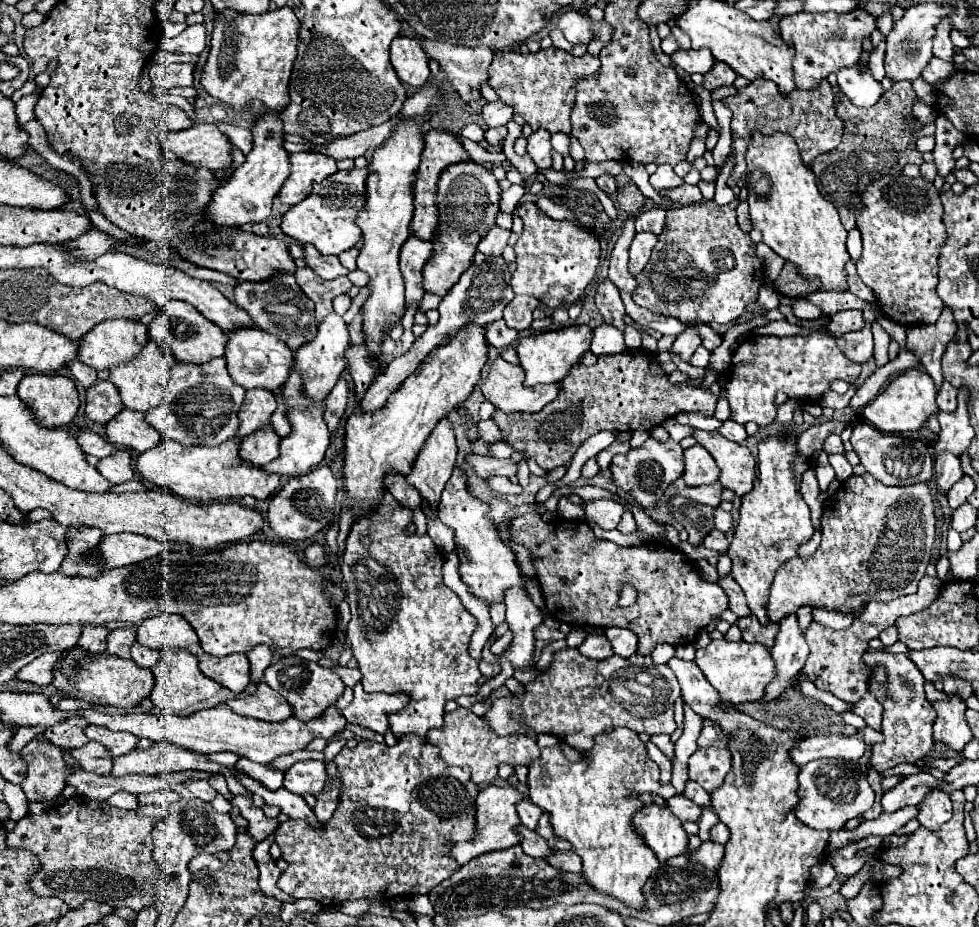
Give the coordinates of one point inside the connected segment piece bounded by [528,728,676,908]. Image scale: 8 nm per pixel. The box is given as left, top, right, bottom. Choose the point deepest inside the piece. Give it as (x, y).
(591, 802)

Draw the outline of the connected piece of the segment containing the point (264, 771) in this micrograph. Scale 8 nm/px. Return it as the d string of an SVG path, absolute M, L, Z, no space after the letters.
M240 758L240 760L234 764L234 770L240 772L240 774L250 776L250 778L254 778L254 780L258 780L264 788L270 788L270 790L278 790L278 788L282 788L284 772L278 770L278 768L262 766L262 764L256 764L256 762L252 762L252 760Z

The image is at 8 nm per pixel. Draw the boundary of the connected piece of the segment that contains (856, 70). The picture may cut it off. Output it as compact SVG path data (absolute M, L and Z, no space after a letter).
M874 46L870 50L862 50L862 56L858 64L854 64L854 68L842 68L842 72L838 72L838 86L852 104L862 108L874 106L876 100L880 100L880 96L884 94L882 84L872 76L868 68L868 58L872 52Z

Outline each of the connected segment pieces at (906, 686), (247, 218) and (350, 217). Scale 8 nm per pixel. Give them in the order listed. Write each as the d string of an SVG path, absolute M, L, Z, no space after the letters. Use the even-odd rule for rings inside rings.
M868 650L864 654L864 662L874 668L876 664L886 666L888 670L888 682L882 686L870 676L870 692L882 702L884 706L884 720L882 720L882 734L884 744L876 744L872 750L872 764L878 772L891 769L901 763L914 764L918 760L928 758L928 754L934 748L932 740L932 724L936 720L936 712L932 704L924 696L924 680L918 668L914 668L914 662L906 654L890 654L880 650ZM886 692L890 692L890 698L886 698Z
M278 114L258 116L254 128L254 146L246 156L246 162L232 172L232 176L212 192L212 200L206 206L204 216L216 226L242 226L262 222L270 216L272 200L278 188L290 176L288 152L282 148L282 120Z
M352 168L340 170L334 176L322 180L320 184L314 184L312 194L284 214L280 224L282 232L300 244L312 244L322 254L340 254L352 248L360 238L356 218L358 210L366 202L366 178L368 168Z

